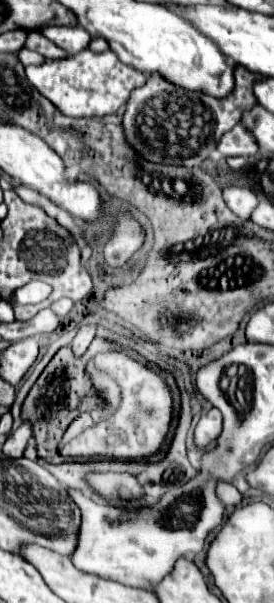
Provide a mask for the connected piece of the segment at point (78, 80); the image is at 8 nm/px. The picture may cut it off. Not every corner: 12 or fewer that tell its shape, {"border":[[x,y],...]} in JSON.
{"border":[[89,49],[25,67],[63,115],[109,115],[145,75]]}

